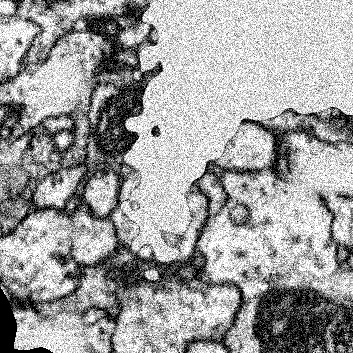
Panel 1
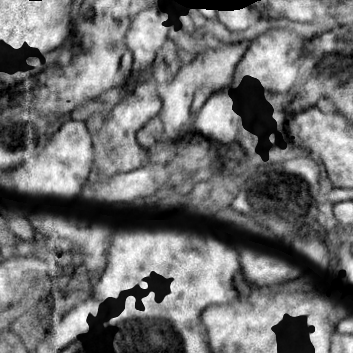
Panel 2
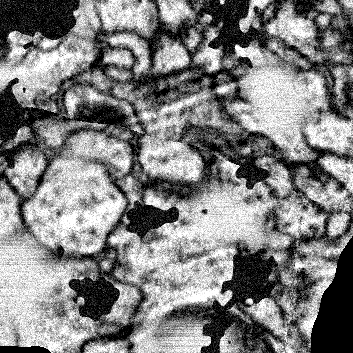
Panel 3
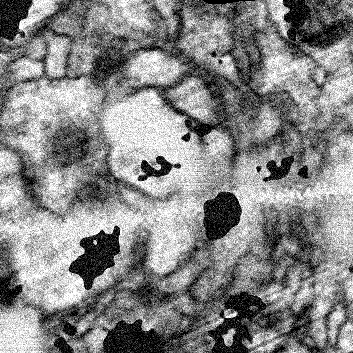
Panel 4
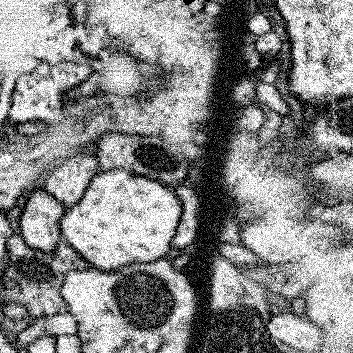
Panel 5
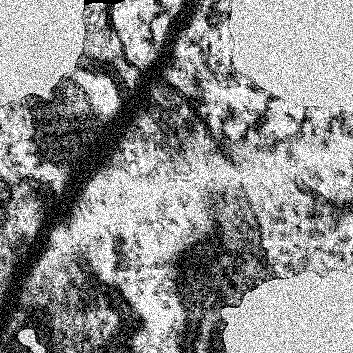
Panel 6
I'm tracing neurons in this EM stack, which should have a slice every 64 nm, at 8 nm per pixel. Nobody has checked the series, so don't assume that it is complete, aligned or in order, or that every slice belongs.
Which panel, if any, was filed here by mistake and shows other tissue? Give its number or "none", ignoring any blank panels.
6

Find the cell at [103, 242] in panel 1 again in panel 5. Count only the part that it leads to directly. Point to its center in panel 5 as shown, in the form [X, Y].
[39, 221]

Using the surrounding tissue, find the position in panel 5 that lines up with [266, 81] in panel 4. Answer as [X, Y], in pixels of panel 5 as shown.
[45, 115]

